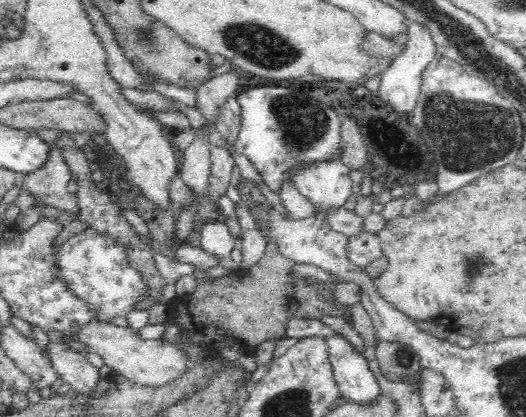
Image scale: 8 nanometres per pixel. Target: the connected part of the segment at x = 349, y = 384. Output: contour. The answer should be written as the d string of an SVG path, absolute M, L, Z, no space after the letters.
M332 333L325 339L328 360L332 365L341 400L372 401L381 393L381 389L370 371L365 355L358 353L356 346L340 333Z

